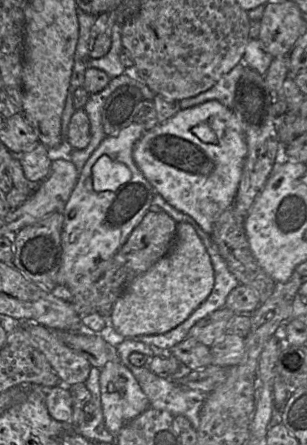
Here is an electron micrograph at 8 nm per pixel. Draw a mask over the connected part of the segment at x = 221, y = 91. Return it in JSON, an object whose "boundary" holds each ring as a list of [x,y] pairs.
{"boundary":[[[238,63],[229,73],[219,79],[219,81],[206,92],[195,97],[181,100],[180,108],[185,110],[210,100],[217,100],[227,108],[233,110],[237,84],[245,72],[246,67],[244,63]]]}

